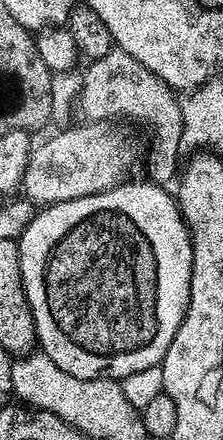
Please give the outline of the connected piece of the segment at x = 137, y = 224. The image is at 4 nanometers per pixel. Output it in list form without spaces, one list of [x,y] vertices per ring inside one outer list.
[[[142,179],[134,185],[122,183],[102,193],[46,205],[40,211],[34,212],[31,223],[27,223],[20,237],[16,238],[21,282],[23,291],[27,295],[27,303],[31,307],[33,329],[37,333],[36,344],[40,352],[49,356],[58,369],[69,375],[75,375],[78,379],[120,382],[127,375],[135,375],[135,371],[144,371],[146,367],[160,365],[161,360],[167,355],[167,347],[171,347],[175,339],[175,331],[179,331],[189,306],[193,248],[189,238],[189,229],[181,219],[181,212],[177,209],[174,194],[170,190],[168,193],[165,189],[168,188]]]

